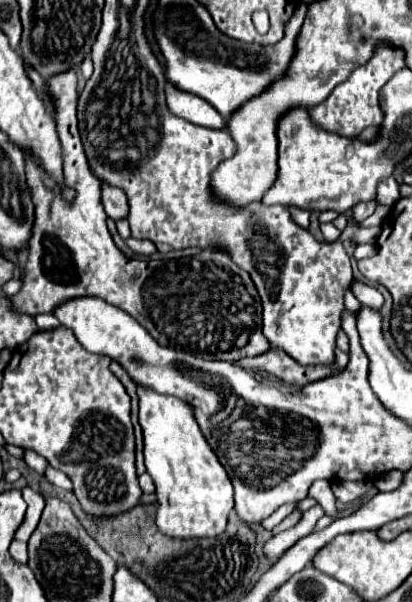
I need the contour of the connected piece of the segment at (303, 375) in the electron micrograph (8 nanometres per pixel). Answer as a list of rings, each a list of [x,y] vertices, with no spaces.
[[[270,349],[258,357],[252,357],[252,359],[240,359],[234,365],[248,369],[250,373],[254,373],[258,369],[266,371],[266,373],[278,377],[280,381],[284,381],[288,385],[296,385],[296,387],[304,387],[312,381],[332,375],[330,367],[322,367],[322,365],[304,367],[304,365],[296,363],[290,355],[286,355],[282,349]]]

